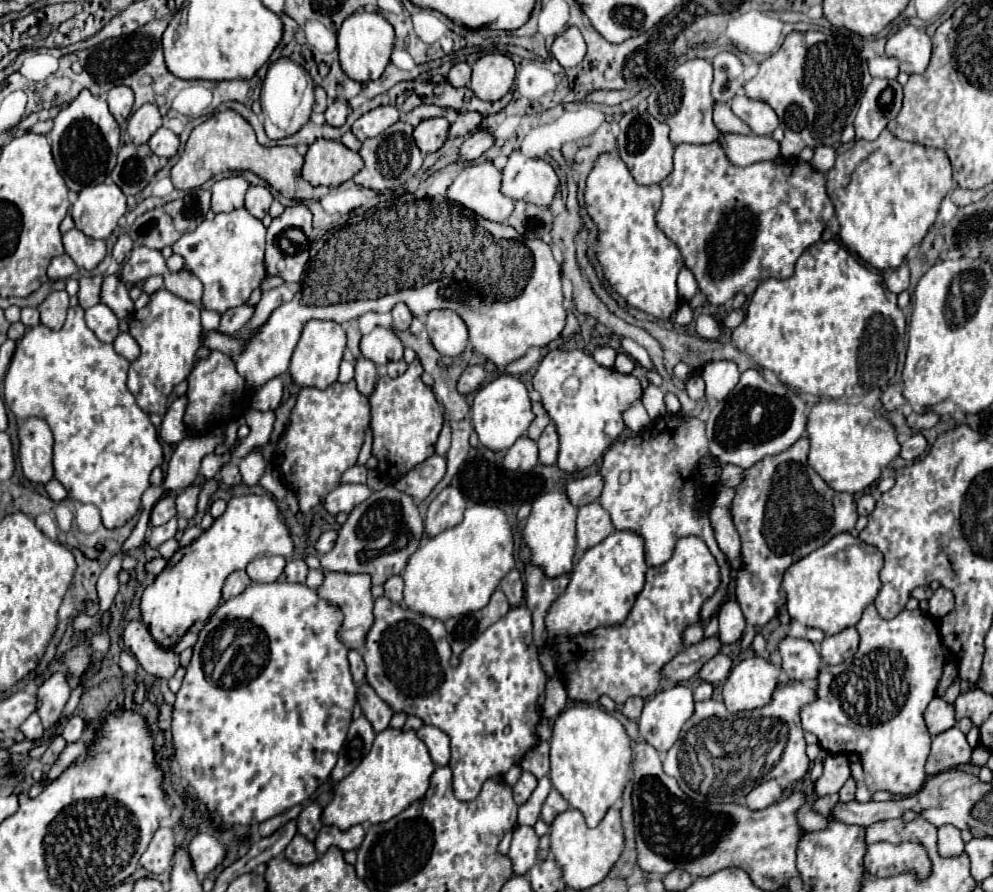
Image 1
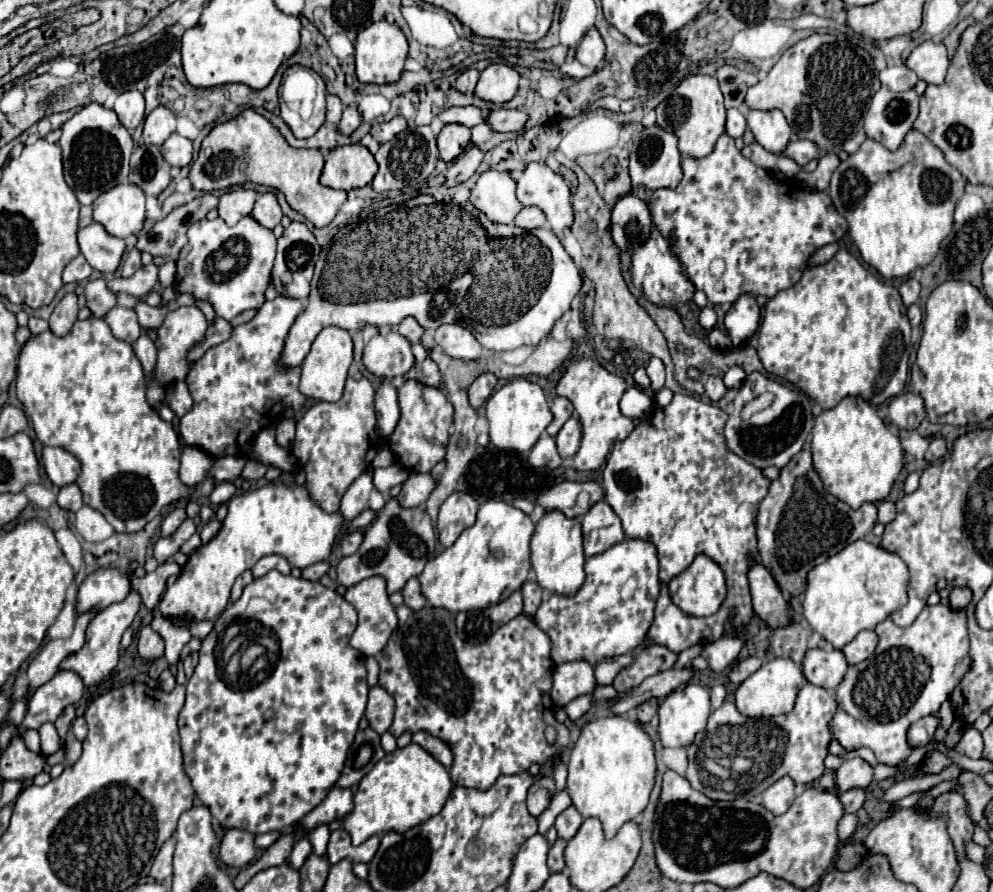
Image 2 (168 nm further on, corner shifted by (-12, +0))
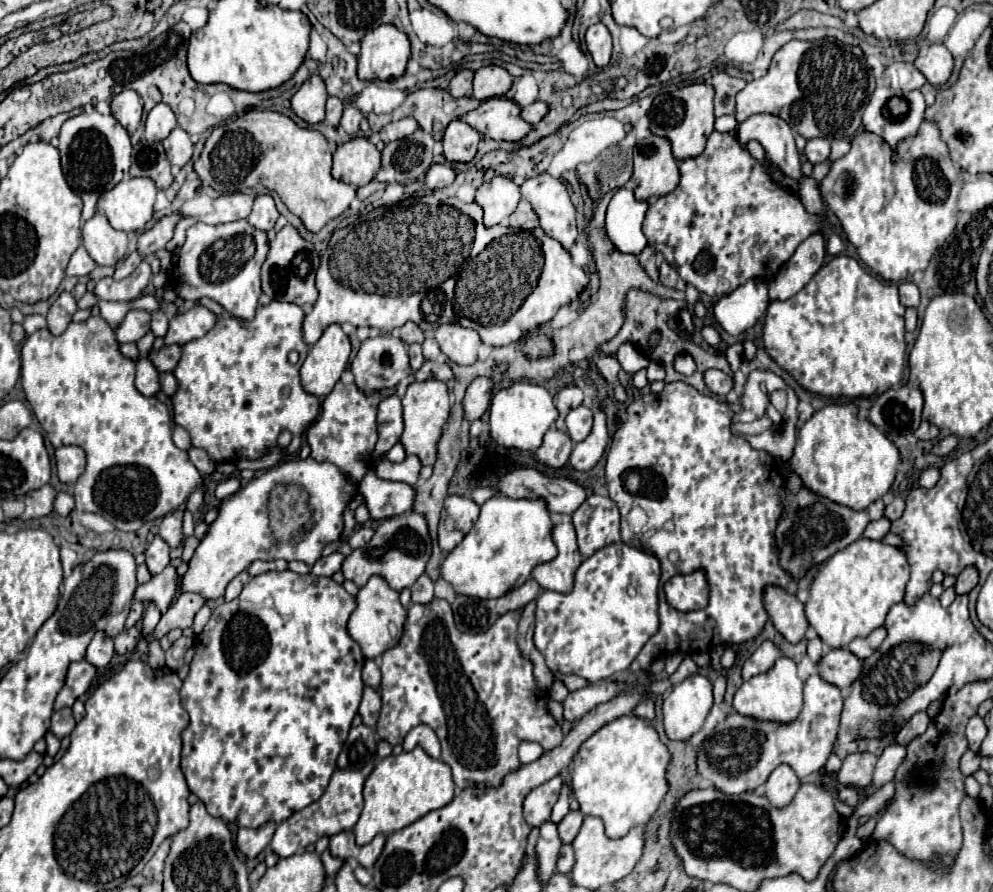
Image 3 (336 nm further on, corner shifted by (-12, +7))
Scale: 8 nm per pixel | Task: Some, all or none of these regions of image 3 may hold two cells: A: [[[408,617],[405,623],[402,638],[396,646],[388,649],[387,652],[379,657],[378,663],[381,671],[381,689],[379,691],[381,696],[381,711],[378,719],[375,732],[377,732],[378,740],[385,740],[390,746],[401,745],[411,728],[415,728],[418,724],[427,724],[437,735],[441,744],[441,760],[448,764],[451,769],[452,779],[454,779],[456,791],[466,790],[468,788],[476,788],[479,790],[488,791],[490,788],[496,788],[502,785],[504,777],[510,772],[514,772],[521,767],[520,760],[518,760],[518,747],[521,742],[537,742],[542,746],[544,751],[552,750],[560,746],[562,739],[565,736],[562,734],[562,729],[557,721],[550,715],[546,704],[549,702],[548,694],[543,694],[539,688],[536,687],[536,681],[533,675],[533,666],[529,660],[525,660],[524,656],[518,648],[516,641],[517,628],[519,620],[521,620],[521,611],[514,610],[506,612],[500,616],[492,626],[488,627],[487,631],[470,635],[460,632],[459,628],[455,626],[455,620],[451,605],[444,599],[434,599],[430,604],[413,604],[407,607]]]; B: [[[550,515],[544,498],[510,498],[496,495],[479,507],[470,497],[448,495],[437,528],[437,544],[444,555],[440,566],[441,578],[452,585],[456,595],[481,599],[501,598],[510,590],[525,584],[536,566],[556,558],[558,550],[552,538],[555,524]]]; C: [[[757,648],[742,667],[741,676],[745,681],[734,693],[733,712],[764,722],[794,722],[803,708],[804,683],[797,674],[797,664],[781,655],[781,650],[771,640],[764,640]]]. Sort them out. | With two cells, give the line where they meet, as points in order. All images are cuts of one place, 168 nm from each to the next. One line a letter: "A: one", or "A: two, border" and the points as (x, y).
A: one
B: two, border (480, 507), (479, 514), (472, 526), (444, 556)
C: two, border (781, 655), (766, 671), (754, 675), (745, 681)

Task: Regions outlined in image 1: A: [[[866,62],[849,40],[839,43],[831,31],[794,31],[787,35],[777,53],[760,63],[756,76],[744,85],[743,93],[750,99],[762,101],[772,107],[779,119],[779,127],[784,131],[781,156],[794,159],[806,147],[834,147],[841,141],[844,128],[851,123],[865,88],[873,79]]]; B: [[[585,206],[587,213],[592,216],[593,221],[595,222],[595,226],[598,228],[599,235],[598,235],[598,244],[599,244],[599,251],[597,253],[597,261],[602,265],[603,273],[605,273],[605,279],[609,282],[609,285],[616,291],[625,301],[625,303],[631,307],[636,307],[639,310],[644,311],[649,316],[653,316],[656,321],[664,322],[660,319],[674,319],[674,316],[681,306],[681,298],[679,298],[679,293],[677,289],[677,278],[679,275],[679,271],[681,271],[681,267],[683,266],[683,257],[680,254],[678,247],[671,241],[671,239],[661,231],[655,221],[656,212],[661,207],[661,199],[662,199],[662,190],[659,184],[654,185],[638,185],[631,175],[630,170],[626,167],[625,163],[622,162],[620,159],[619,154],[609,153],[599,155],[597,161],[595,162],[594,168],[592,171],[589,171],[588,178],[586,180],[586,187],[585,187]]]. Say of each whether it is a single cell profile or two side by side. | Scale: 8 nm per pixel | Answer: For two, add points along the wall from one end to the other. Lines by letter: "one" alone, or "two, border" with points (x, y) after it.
A: one
B: one

